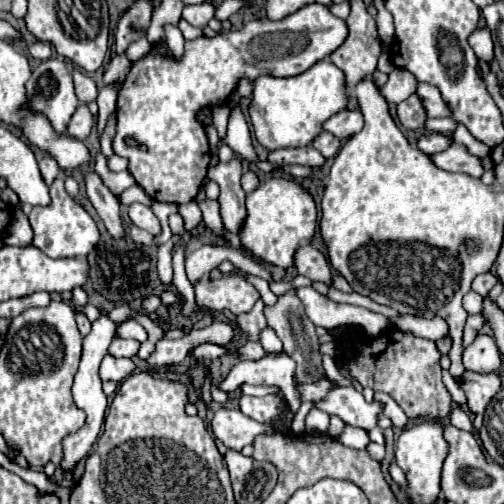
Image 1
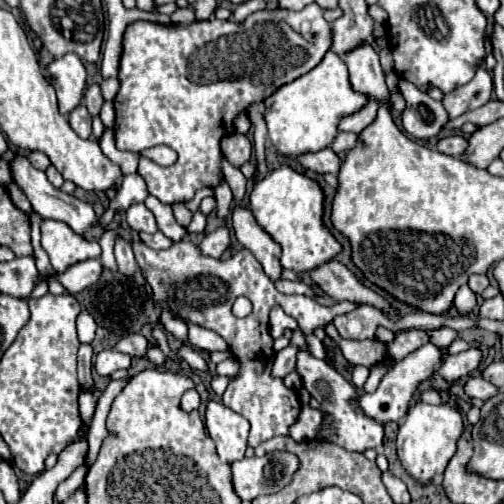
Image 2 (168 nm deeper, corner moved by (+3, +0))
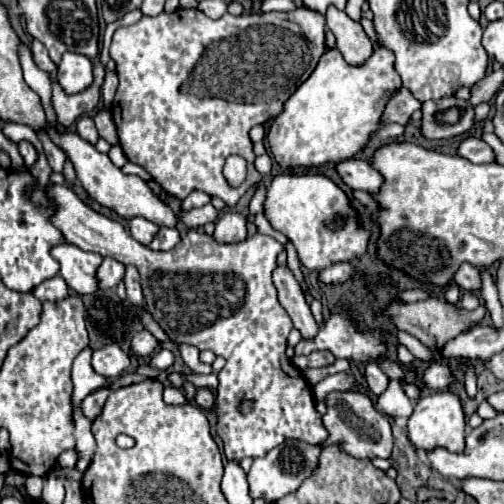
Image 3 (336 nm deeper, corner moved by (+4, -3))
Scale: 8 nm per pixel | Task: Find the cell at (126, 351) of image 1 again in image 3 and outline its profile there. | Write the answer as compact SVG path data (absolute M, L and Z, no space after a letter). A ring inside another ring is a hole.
M142 329L140 333L134 335L134 339L132 339L132 343L130 343L130 349L132 349L132 355L136 355L136 357L146 357L146 355L150 355L150 353L156 349L156 345L158 345L156 337L154 337L150 331Z

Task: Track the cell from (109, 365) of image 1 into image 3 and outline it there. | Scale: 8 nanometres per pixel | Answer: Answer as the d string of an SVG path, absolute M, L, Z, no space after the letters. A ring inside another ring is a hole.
M106 345L92 355L92 367L106 379L118 377L130 365L130 357L118 345Z

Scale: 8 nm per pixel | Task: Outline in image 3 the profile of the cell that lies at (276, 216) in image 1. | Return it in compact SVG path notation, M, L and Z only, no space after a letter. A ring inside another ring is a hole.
M276 175L266 193L264 215L276 231L292 241L300 263L310 271L360 257L370 237L358 223L358 215L350 207L346 193L324 175Z

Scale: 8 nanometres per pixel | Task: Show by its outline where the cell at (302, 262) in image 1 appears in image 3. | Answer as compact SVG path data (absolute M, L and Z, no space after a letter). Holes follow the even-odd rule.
M430 297L430 299L424 299L424 301L416 301L416 303L394 301L394 303L390 303L384 309L384 315L396 325L396 329L402 329L402 331L414 335L422 345L426 345L430 349L432 347L440 349L446 341L454 339L460 331L466 331L476 321L480 321L484 317L484 313L486 313L486 305L484 303L480 303L480 307L474 309L474 311L460 311L460 309L452 311L452 305L448 305L444 299L436 299L436 297Z

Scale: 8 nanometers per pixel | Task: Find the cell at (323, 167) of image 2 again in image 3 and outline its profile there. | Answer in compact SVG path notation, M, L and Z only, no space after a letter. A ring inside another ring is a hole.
M360 159L340 161L340 163L336 163L334 171L352 189L362 189L362 191L368 191L368 193L376 193L382 185L382 175L376 169L372 169L366 161L360 161Z

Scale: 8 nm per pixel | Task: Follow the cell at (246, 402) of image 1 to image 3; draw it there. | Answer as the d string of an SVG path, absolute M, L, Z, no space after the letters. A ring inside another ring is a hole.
M54 183L48 185L46 195L54 207L52 225L62 231L68 243L80 247L82 251L116 259L124 265L130 263L140 271L146 309L166 331L172 343L188 343L198 349L210 349L226 359L226 367L218 373L220 385L216 389L214 411L218 415L216 433L224 441L224 453L228 459L240 461L244 457L264 457L270 449L278 447L286 439L300 439L310 445L320 445L326 439L328 433L322 425L322 417L314 409L312 387L302 377L302 371L296 369L286 357L286 337L292 329L292 319L278 303L276 289L270 279L270 273L276 267L276 255L282 251L278 241L256 233L240 243L218 245L212 237L190 231L172 251L152 251L150 247L138 243L118 221L112 221L84 205L70 187ZM242 399L254 401L254 409L246 415L236 409L238 401Z

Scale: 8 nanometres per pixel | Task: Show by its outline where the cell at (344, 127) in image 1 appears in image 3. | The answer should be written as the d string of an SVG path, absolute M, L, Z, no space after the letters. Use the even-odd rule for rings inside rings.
M398 87L386 107L384 107L384 115L382 115L382 125L388 125L388 123L400 123L400 125L406 125L406 121L410 119L410 115L414 113L414 109L420 109L420 101L414 99L414 95L406 89L406 87Z

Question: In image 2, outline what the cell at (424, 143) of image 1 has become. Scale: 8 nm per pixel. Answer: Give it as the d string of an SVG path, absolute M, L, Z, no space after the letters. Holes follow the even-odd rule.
M453 134L449 138L443 138L439 140L437 144L437 150L443 152L443 154L449 154L449 156L461 156L465 150L467 150L467 136L463 134Z

